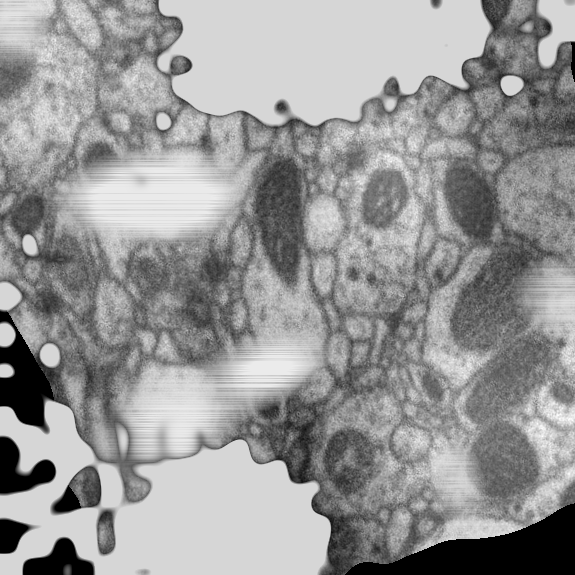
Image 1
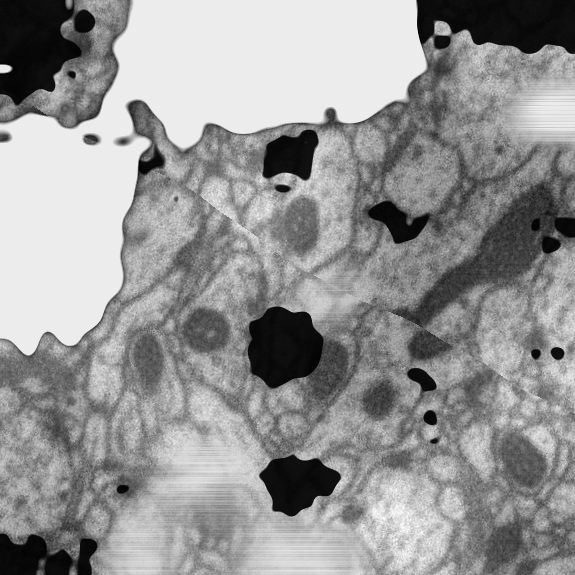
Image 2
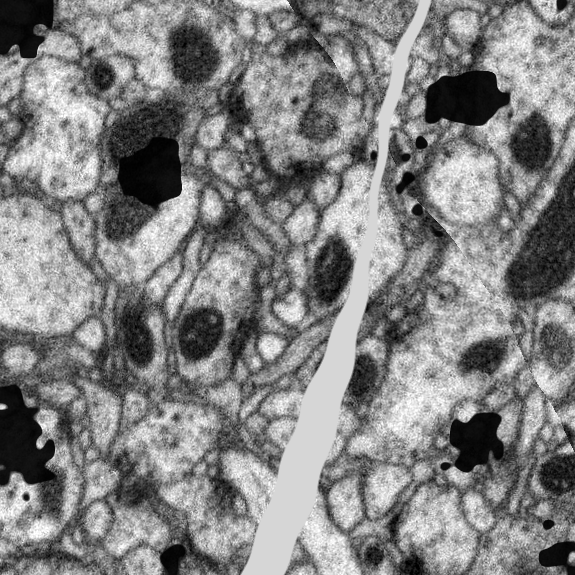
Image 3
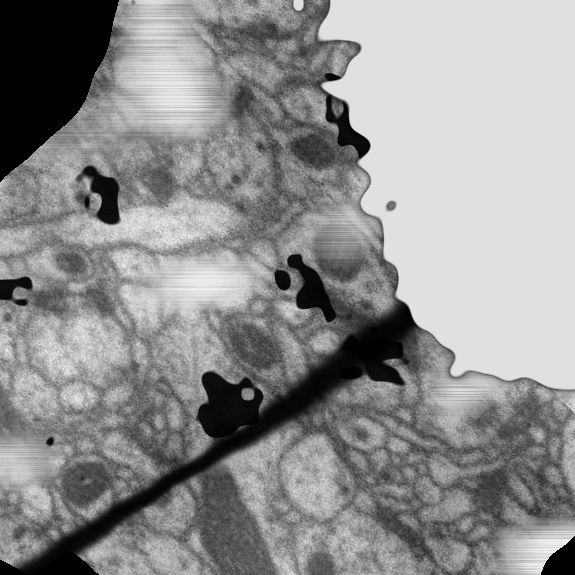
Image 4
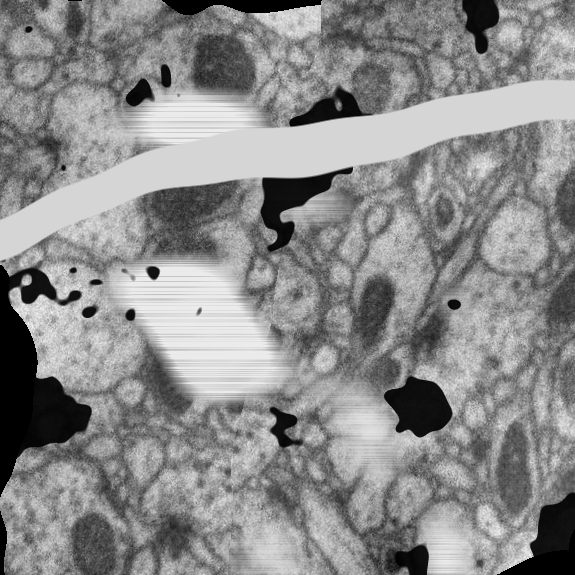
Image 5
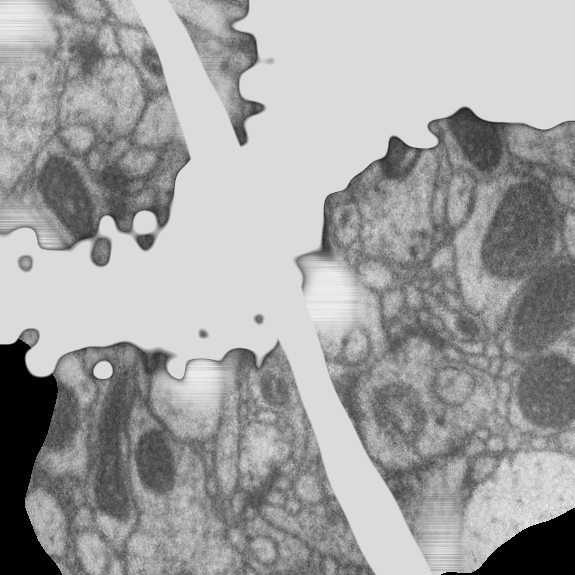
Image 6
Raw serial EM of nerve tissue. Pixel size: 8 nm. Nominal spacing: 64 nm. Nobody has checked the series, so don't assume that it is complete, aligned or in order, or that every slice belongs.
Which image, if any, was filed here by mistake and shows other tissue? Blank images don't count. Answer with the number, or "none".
none

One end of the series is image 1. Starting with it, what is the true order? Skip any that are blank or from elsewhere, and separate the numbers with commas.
1, 6, 5, 3, 4, 2

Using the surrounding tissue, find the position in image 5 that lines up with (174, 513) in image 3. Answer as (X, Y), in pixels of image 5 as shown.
(220, 561)

